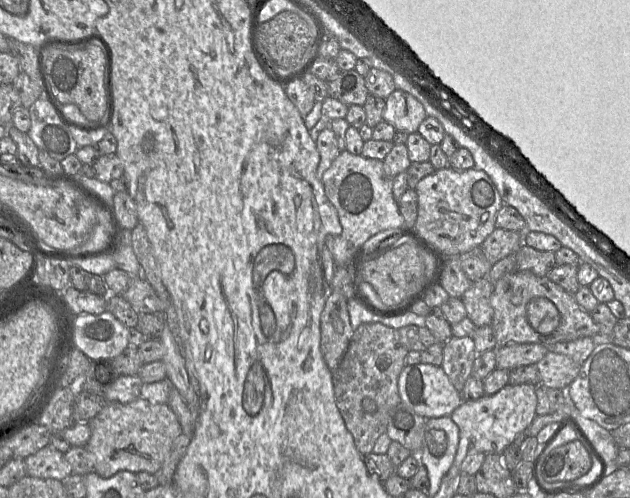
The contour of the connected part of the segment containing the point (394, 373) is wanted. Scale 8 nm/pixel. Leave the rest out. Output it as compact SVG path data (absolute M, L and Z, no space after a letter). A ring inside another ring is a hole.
M378 322L364 323L354 330L346 353L333 372L332 383L337 408L362 456L373 452L375 442L386 432L391 410L401 402L398 378L406 366L408 352L399 340L398 330ZM365 398L375 401L375 412L368 413L363 409L362 402Z

